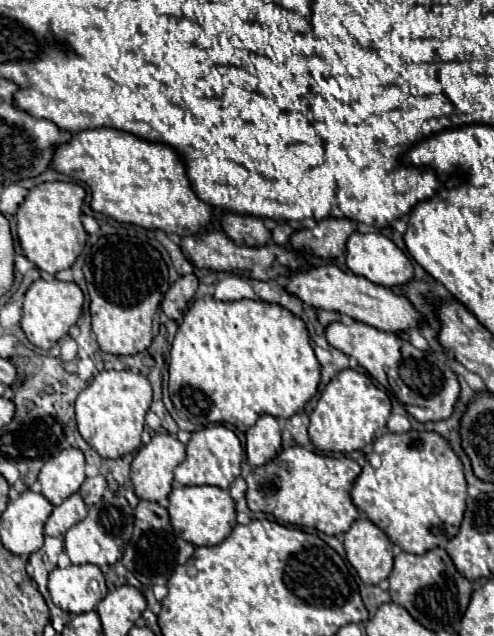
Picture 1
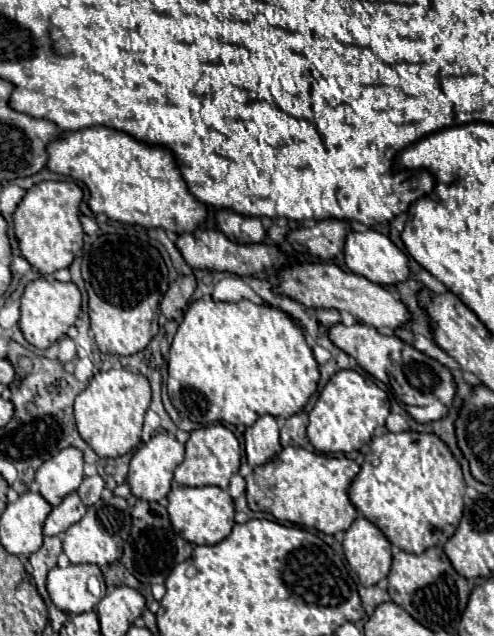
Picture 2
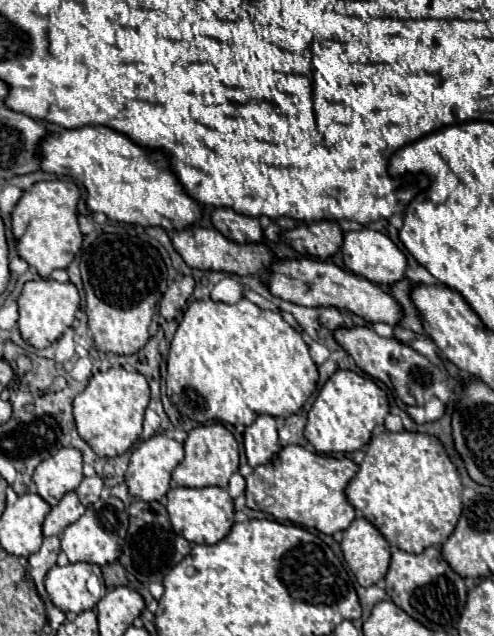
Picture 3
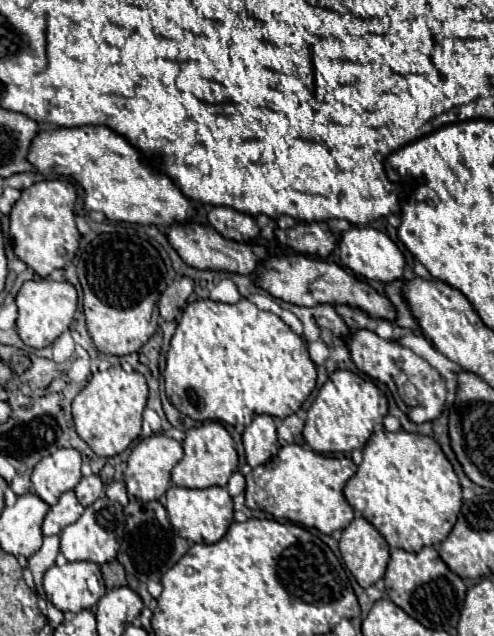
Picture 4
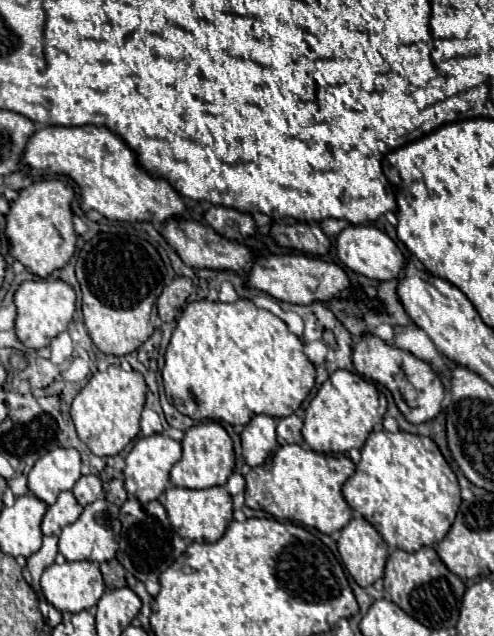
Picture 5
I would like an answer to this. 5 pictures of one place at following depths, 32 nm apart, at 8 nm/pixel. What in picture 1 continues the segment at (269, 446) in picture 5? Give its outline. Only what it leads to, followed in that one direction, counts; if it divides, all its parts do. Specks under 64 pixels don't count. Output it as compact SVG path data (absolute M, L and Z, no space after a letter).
M260 416L254 426L246 430L246 460L252 466L264 466L282 450L280 426L274 416Z

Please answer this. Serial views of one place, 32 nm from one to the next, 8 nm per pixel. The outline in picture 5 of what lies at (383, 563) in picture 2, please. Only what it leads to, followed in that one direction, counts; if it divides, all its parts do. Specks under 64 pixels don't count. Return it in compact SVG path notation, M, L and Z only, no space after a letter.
M356 514L342 528L338 538L338 552L358 586L370 586L374 580L382 578L388 546L374 530L374 526L368 524L360 514Z

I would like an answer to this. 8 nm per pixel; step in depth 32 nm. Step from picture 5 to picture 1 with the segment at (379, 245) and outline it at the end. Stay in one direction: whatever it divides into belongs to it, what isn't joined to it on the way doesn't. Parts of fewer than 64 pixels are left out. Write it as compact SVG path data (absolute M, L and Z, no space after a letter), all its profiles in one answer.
M354 232L348 238L348 242L346 242L346 266L354 274L364 276L370 282L386 286L386 288L402 286L402 284L406 284L414 276L412 264L406 258L406 254L390 238L386 238L384 234L376 234L376 232L366 232L366 234Z

